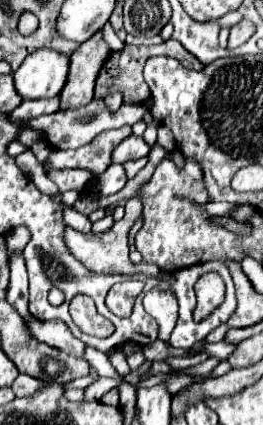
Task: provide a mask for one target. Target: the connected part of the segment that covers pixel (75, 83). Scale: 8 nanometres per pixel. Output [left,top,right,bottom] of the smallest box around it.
[60,32,110,110]

